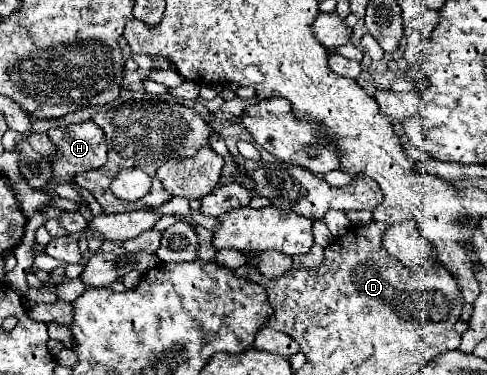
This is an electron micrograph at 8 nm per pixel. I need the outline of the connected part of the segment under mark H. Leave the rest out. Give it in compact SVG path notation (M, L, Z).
M85 121L85 123L73 123L67 127L51 127L47 131L51 143L57 147L57 157L53 159L53 183L67 183L71 177L75 177L77 173L83 171L91 171L91 169L99 169L101 165L105 165L107 161L107 145L105 145L105 135L101 131L101 127L97 127L93 121Z

